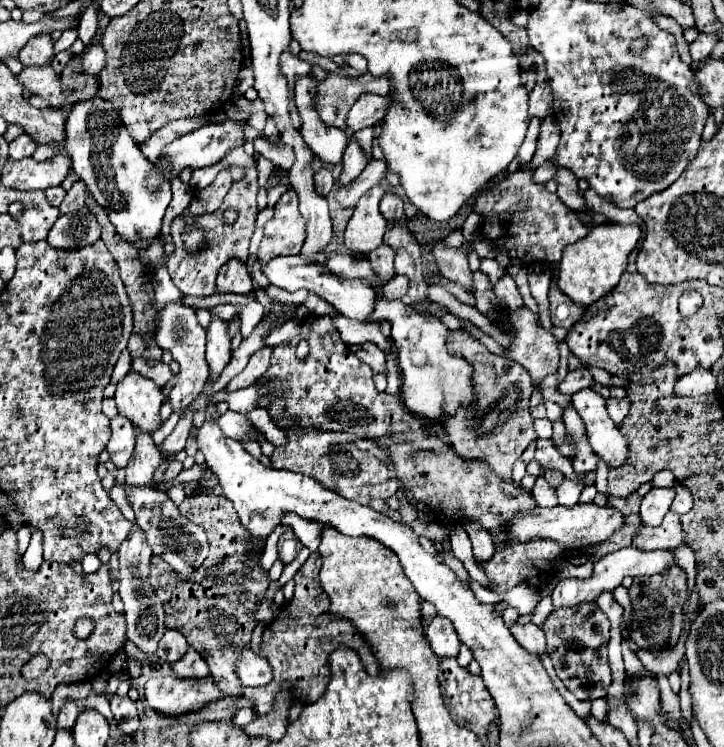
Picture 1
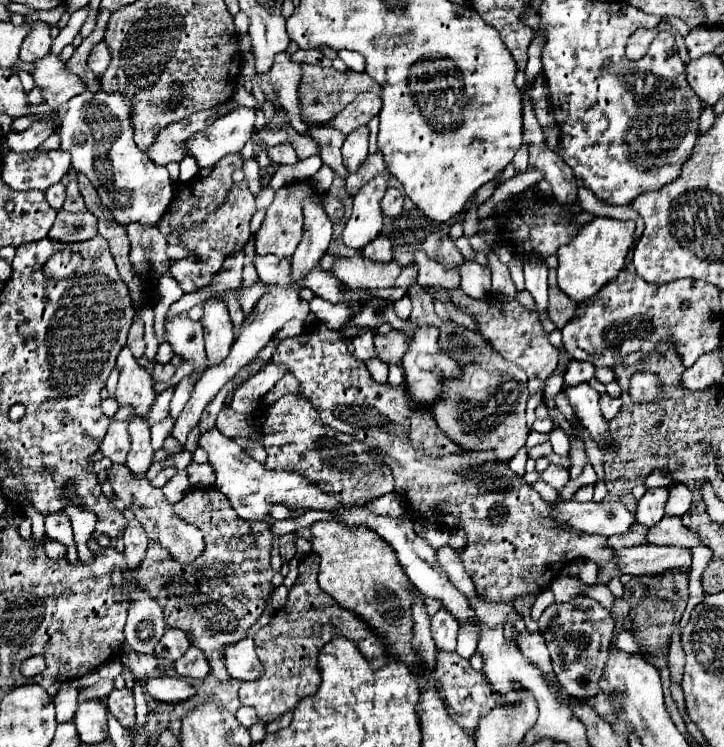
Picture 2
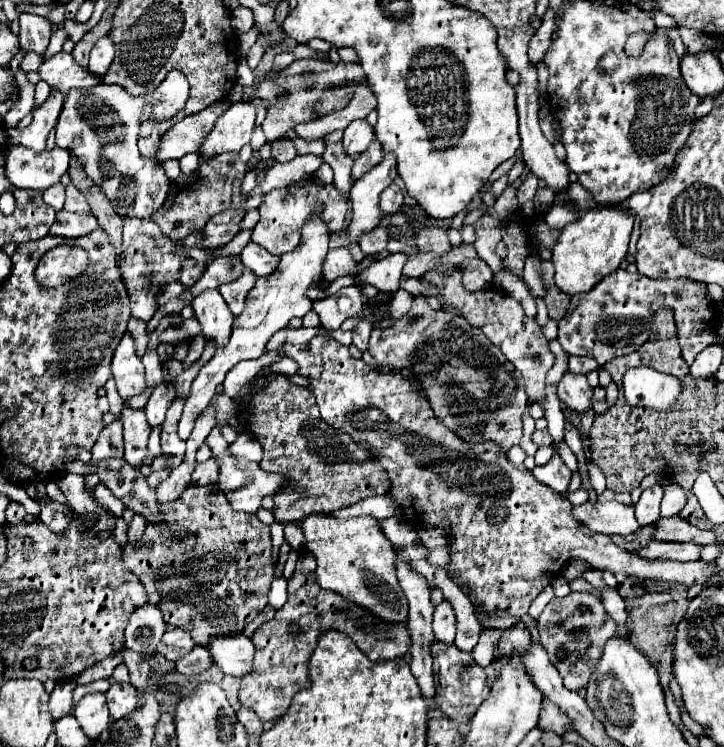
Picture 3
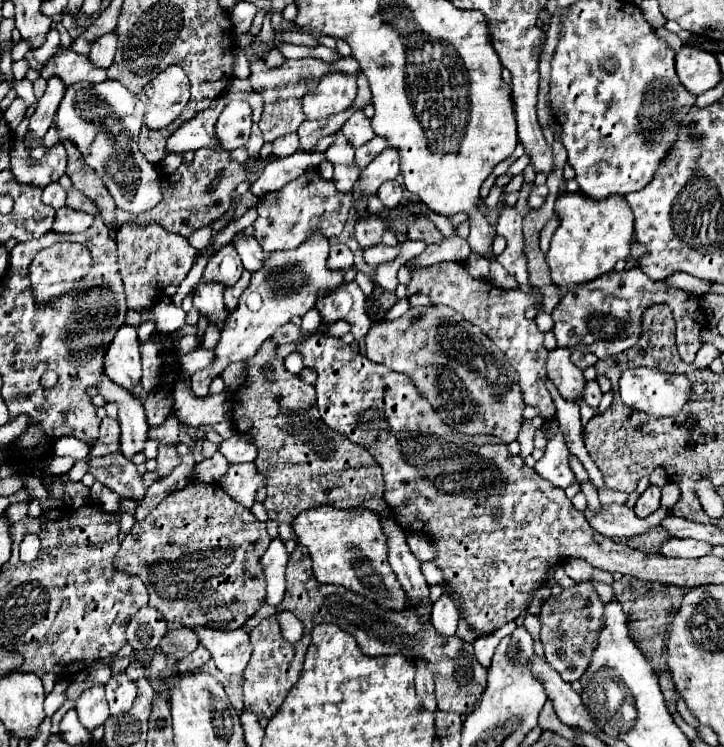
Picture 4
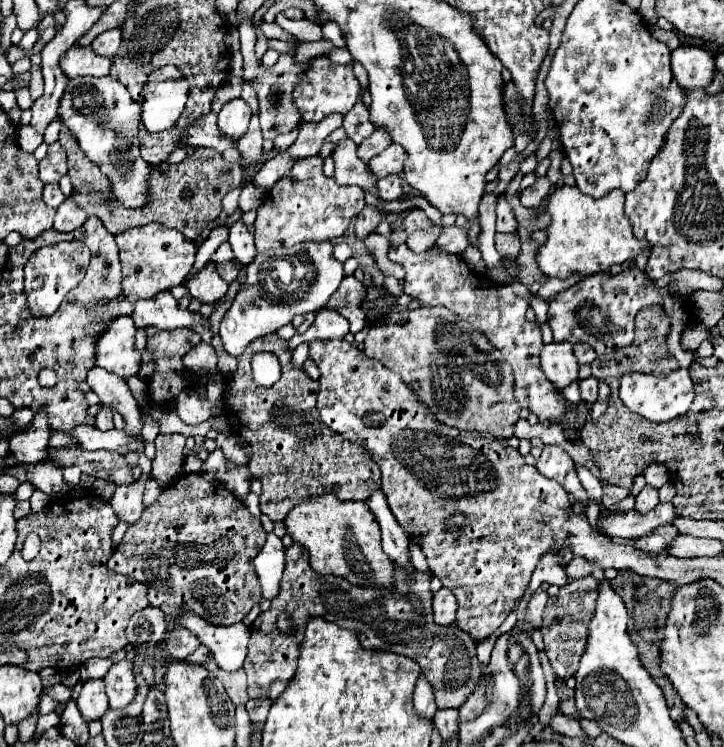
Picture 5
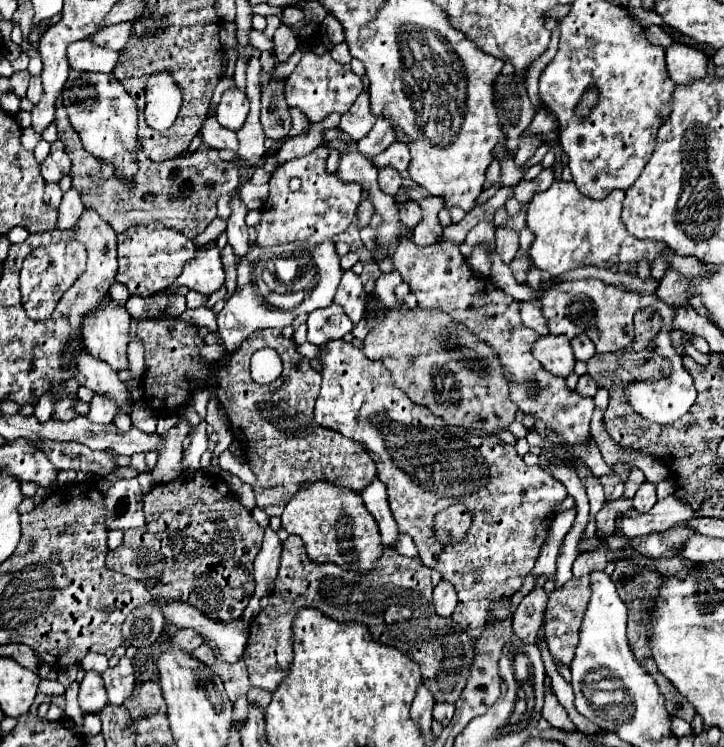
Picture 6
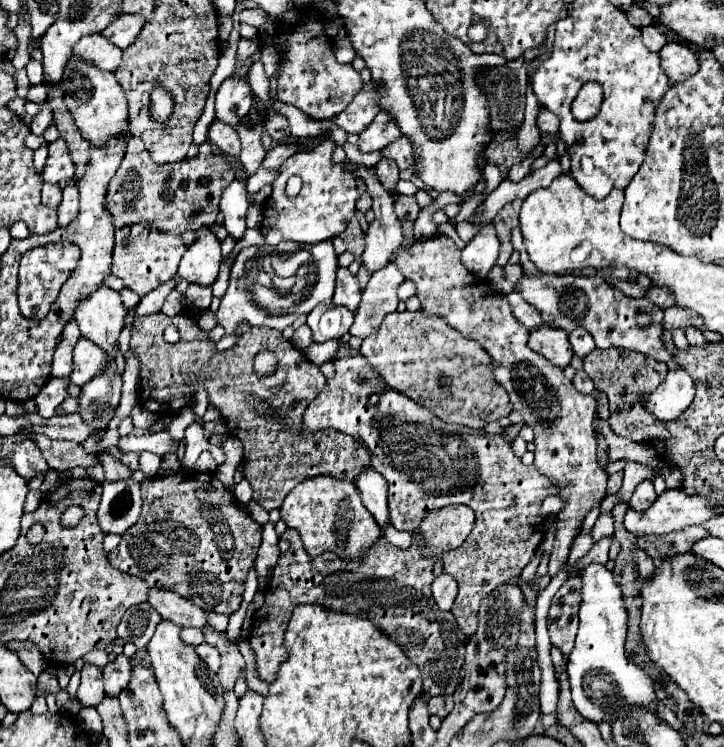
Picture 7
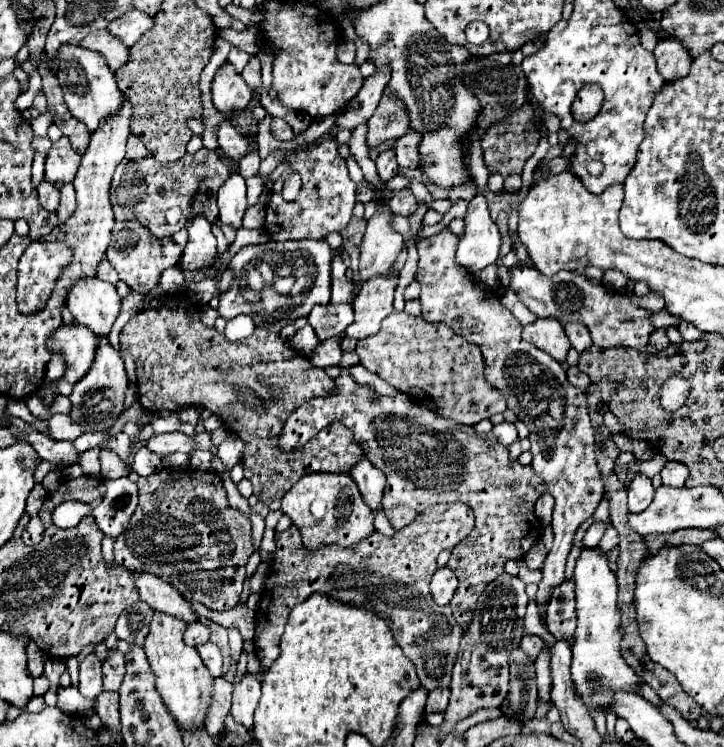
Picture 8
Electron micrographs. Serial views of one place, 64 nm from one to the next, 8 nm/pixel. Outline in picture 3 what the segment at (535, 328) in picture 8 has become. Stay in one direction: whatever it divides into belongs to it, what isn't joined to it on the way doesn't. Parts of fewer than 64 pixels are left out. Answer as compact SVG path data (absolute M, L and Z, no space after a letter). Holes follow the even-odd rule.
M564 372L562 380L558 382L558 398L572 410L584 412L590 408L590 398L592 398L592 388L586 382L584 374L572 374Z

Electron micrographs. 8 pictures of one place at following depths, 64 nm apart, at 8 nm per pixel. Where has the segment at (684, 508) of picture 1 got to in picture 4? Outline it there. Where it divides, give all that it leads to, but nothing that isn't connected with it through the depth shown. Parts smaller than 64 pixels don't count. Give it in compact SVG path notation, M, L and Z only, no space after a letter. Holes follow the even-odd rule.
M668 482L668 484L662 488L662 506L670 510L670 508L674 506L674 502L678 500L678 496L680 496L678 486L676 486L674 482Z

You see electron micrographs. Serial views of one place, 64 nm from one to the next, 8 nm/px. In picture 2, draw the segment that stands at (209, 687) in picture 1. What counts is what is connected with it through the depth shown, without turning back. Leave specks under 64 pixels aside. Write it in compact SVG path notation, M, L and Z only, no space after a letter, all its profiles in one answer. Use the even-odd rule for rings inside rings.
M150 678L146 682L146 692L158 702L178 702L194 694L188 682L176 678Z

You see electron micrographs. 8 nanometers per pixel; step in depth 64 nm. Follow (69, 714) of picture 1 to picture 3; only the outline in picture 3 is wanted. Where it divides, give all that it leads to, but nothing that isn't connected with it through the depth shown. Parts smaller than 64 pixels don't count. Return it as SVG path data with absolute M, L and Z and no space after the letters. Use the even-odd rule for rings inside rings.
M70 678L70 680L60 680L56 682L56 688L52 690L50 694L50 700L48 700L48 710L50 710L50 716L52 718L62 718L70 712L72 708L72 690L74 690L76 682Z

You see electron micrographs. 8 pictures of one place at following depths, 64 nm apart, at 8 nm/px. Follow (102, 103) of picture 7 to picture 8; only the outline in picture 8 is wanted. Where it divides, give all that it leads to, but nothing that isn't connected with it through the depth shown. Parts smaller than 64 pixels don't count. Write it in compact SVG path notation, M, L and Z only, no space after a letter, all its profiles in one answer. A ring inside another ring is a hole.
M62 44L56 52L56 64L58 64L56 76L64 90L64 100L66 100L68 110L78 120L82 120L90 132L94 132L100 120L114 114L122 104L122 96L116 86L114 72L108 68L100 52L92 52L80 44Z

